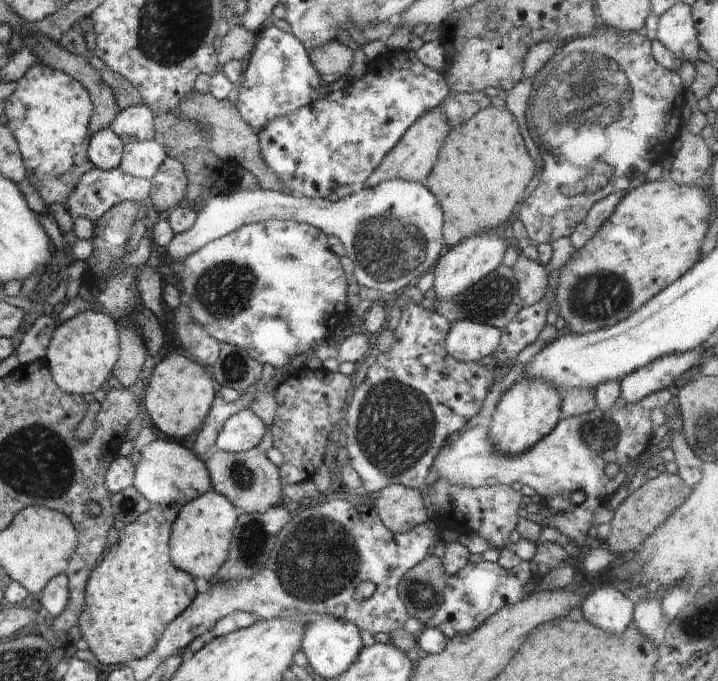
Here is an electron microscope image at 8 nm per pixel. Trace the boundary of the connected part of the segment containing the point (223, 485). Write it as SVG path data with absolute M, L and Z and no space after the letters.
M266 429L260 444L252 450L232 454L218 450L206 462L210 474L211 488L225 496L237 509L244 513L266 512L269 508L285 503L279 470L267 457L267 451L273 447L272 431Z

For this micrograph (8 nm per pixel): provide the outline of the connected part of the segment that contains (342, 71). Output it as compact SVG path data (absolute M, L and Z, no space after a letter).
M338 39L330 40L324 46L318 46L308 51L308 56L320 74L322 82L334 83L346 78L346 74L352 65L353 50L342 45Z

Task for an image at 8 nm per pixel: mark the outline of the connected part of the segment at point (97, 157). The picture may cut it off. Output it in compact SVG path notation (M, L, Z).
M109 128L94 133L89 146L90 160L100 170L118 169L123 155L122 139Z

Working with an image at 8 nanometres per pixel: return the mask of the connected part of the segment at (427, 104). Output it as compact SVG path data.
M408 48L379 56L371 61L362 78L350 80L344 88L328 92L324 98L300 108L293 115L279 116L266 124L266 128L257 131L262 160L292 192L292 196L328 199L336 186L366 184L370 174L378 168L378 164L382 164L386 154L398 144L404 132L420 116L438 107L451 92L445 78L438 71L424 66L415 50Z

